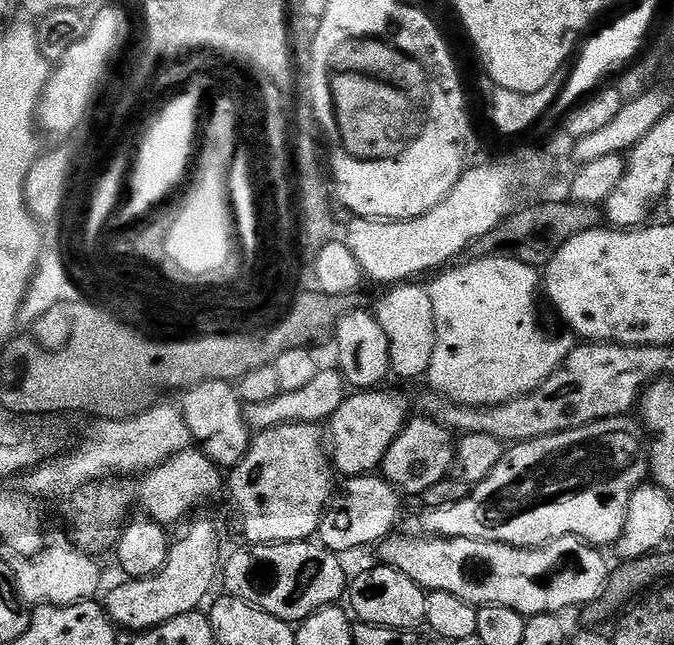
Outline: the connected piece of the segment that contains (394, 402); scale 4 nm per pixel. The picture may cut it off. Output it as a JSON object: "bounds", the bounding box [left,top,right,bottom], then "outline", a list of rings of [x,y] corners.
{"bounds":[326,390,410,477],"outline":[[[356,390],[344,397],[342,406],[327,421],[326,432],[330,437],[330,459],[341,477],[367,476],[379,469],[386,450],[398,438],[410,419],[408,400],[396,392],[385,390]]]}

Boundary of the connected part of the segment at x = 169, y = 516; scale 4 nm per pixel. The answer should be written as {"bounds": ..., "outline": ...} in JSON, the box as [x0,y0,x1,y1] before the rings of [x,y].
{"bounds":[140,446,222,526],"outline":[[[189,446],[185,452],[171,456],[164,464],[143,473],[140,480],[140,504],[147,515],[165,526],[173,526],[179,520],[187,521],[195,508],[203,506],[207,500],[222,492],[222,472],[210,457],[195,447]]]}

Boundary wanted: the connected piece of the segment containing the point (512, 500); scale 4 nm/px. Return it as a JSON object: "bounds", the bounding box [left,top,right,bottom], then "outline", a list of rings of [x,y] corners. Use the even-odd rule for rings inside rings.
{"bounds":[419,416,650,548],"outline":[[[615,416],[609,420],[600,420],[596,424],[587,424],[585,428],[575,428],[569,432],[559,432],[553,436],[539,436],[537,440],[513,443],[505,451],[502,462],[498,462],[498,466],[494,466],[494,470],[490,470],[486,479],[475,485],[466,498],[462,498],[462,502],[445,508],[429,508],[421,511],[419,531],[428,536],[453,536],[454,538],[474,538],[486,542],[502,542],[515,548],[541,548],[542,545],[548,544],[551,540],[557,540],[563,536],[578,536],[593,546],[615,545],[616,539],[624,532],[626,514],[634,490],[645,483],[650,476],[650,448],[646,443],[646,433],[643,427],[635,419],[633,420],[628,416]]]}

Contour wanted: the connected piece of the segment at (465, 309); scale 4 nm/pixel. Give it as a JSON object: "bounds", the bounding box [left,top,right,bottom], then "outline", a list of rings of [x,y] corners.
{"bounds":[426,254,574,408],"outline":[[[501,254],[499,256],[487,256],[485,260],[468,260],[465,268],[449,267],[441,271],[433,284],[430,284],[428,293],[434,302],[434,322],[436,323],[436,345],[434,346],[434,358],[430,358],[430,366],[426,377],[427,383],[432,383],[432,388],[436,392],[441,392],[445,396],[445,401],[470,408],[486,408],[494,404],[505,404],[511,400],[517,400],[519,396],[525,396],[527,392],[533,392],[539,388],[542,382],[546,382],[555,372],[560,369],[560,363],[569,356],[574,347],[574,340],[571,335],[547,336],[540,329],[540,320],[536,317],[536,288],[541,287],[542,276],[531,264],[523,264],[514,256]]]}

